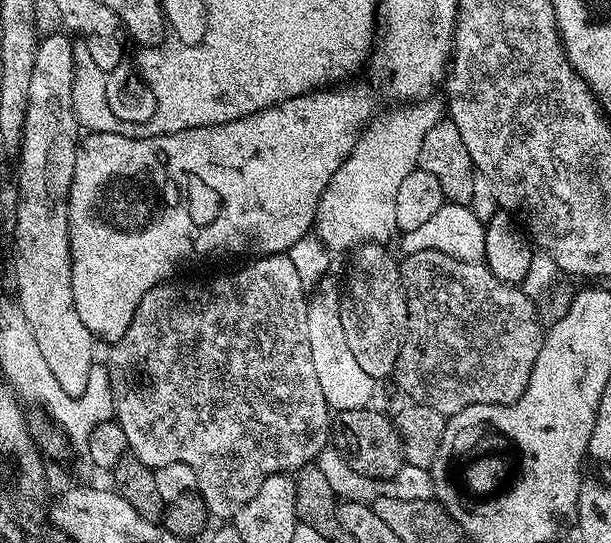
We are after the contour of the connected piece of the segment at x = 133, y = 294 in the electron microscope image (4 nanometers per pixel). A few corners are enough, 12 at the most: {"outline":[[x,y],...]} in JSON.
{"outline":[[367,84],[82,137],[71,290],[100,341],[190,260],[277,256]]}

